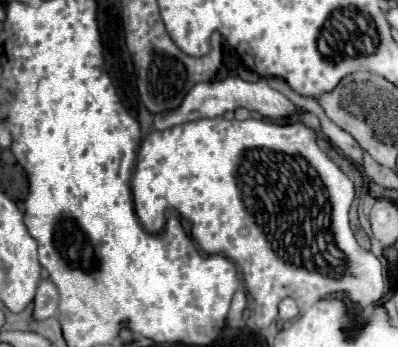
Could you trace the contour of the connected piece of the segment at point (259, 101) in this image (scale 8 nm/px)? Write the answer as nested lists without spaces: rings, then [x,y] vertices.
[[[225,78],[225,80],[217,80],[217,82],[201,82],[195,84],[189,94],[185,96],[183,104],[177,110],[169,110],[169,112],[161,112],[155,116],[155,128],[157,130],[165,130],[165,128],[173,128],[177,124],[185,124],[191,120],[199,120],[199,118],[215,118],[215,116],[223,116],[227,110],[235,110],[235,108],[247,108],[247,110],[255,110],[261,116],[267,118],[275,118],[275,120],[283,120],[291,114],[297,112],[297,106],[283,96],[281,92],[269,88],[269,84],[261,78],[257,82],[245,82],[241,78]]]

